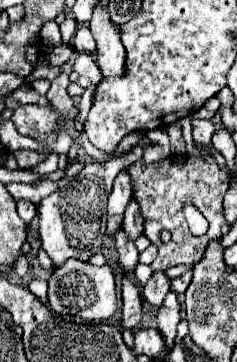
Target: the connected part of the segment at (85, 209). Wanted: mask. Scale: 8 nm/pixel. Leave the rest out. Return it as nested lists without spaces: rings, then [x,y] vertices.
[[[138,144],[122,156],[108,158],[108,162],[86,164],[78,172],[76,178],[62,178],[58,182],[58,188],[36,204],[36,212],[38,212],[38,220],[40,220],[38,232],[40,232],[42,248],[48,252],[54,266],[62,266],[68,258],[78,258],[78,260],[86,262],[88,256],[92,256],[94,252],[98,252],[102,248],[104,236],[106,236],[106,220],[104,220],[106,200],[110,196],[114,178],[124,168],[128,168],[130,164],[140,160],[142,152],[144,152],[144,144]]]

